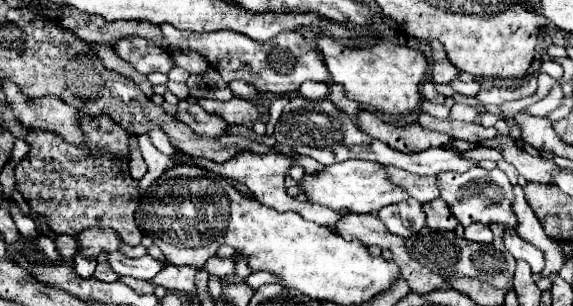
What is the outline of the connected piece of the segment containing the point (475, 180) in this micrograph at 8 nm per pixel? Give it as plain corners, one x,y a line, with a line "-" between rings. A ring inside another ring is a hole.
472,168
466,174
458,172
444,172
438,176
438,188
440,196
446,200
446,204
452,208
454,218
462,226
470,226
472,222
482,222
484,226
502,224
506,232
514,232
518,226
518,218
512,210
514,202
514,188
508,180
508,176
502,170
486,172
484,168

